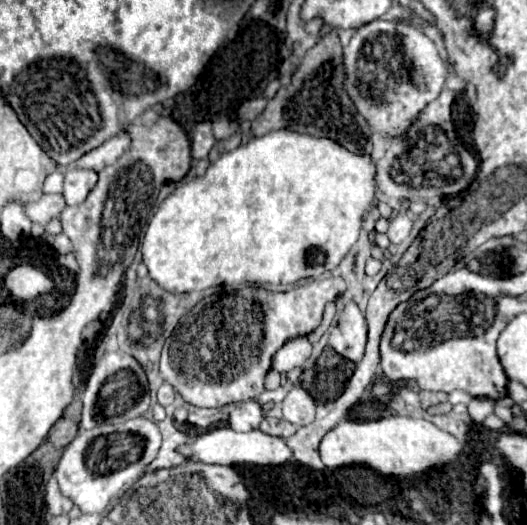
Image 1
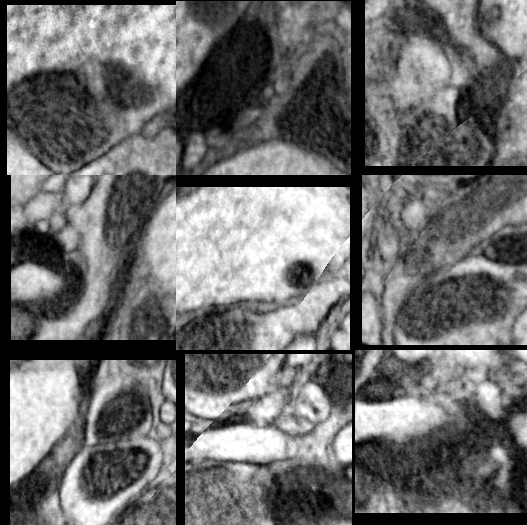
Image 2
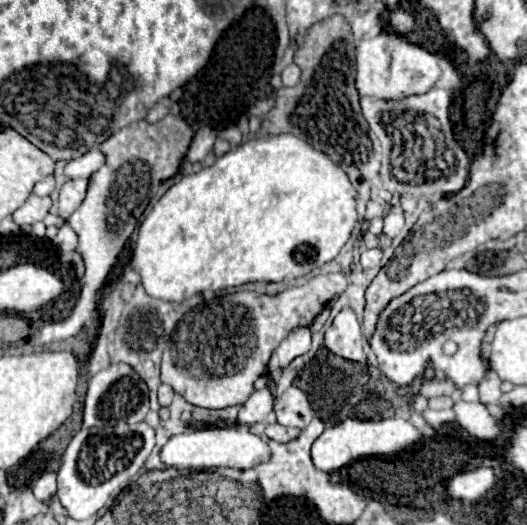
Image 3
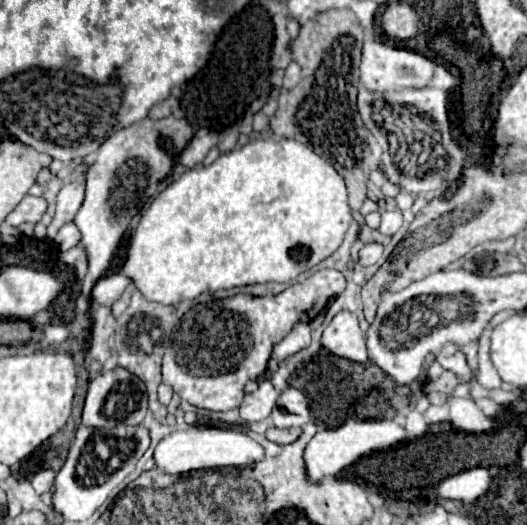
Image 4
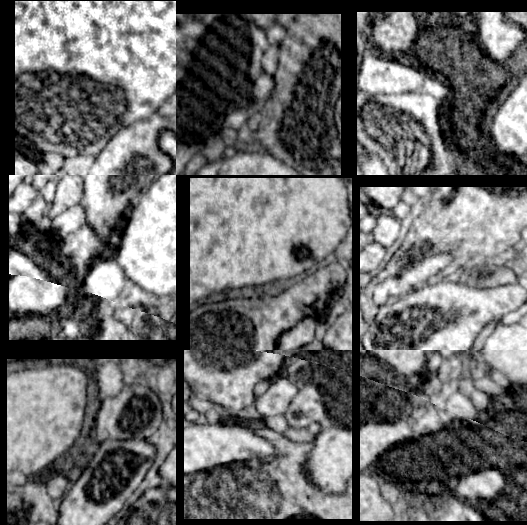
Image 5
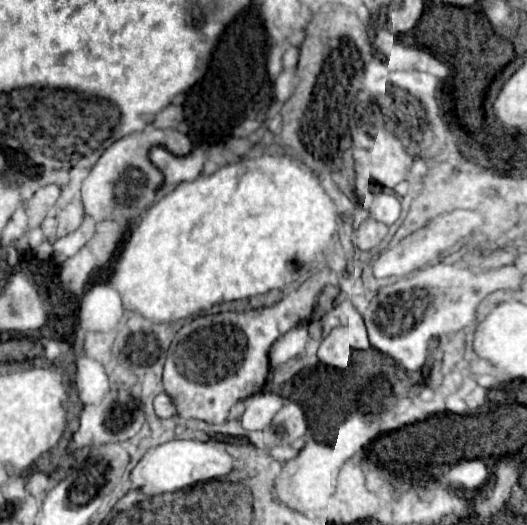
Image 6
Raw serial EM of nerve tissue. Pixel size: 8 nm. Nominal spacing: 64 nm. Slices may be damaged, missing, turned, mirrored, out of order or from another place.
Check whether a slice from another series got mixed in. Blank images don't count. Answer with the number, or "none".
none

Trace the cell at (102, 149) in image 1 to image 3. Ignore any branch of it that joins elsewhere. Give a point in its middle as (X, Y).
(84, 167)

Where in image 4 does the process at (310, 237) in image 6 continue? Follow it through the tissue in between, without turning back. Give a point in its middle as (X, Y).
(268, 211)

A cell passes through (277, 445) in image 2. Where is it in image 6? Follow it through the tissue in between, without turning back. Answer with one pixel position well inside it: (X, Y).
(166, 469)

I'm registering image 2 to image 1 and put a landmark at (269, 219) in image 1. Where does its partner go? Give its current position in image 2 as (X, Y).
(260, 238)

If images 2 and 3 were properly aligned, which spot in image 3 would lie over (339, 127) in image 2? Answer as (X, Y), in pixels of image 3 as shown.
(347, 119)

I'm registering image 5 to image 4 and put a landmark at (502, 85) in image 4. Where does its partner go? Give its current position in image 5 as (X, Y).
(498, 94)

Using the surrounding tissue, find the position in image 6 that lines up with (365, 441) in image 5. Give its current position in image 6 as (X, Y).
(349, 431)

